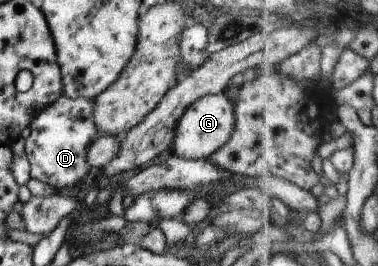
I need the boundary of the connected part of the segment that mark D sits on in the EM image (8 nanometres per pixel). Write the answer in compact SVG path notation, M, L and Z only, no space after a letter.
M63 92L51 103L39 109L29 121L29 136L24 141L24 156L28 160L30 178L45 182L58 191L81 182L90 171L86 161L87 147L99 136L92 119L93 100L79 95L70 99Z

